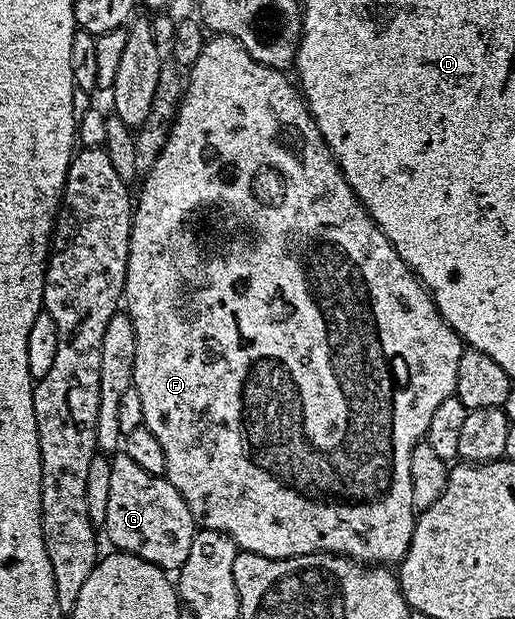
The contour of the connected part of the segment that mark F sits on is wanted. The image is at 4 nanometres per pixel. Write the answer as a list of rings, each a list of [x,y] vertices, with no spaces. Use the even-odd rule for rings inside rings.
[[[214,35],[207,38],[204,49],[200,49],[200,57],[188,68],[188,78],[184,83],[182,101],[179,105],[178,116],[174,120],[171,132],[168,133],[167,143],[163,151],[156,157],[150,171],[145,172],[142,192],[137,192],[136,206],[132,211],[130,221],[130,252],[126,262],[126,289],[124,292],[124,307],[128,312],[134,332],[136,333],[136,365],[134,366],[134,385],[136,393],[140,393],[140,401],[144,408],[144,426],[160,441],[160,449],[164,449],[166,458],[165,478],[184,497],[188,509],[192,513],[195,524],[207,531],[219,531],[244,551],[251,551],[260,557],[283,559],[308,553],[327,551],[333,555],[347,555],[363,565],[398,565],[408,553],[408,545],[412,541],[416,512],[412,501],[412,449],[417,443],[423,442],[428,429],[428,421],[432,421],[432,412],[456,389],[456,369],[460,365],[460,357],[464,350],[462,338],[444,321],[434,303],[434,297],[426,290],[410,266],[402,260],[400,253],[384,237],[384,233],[376,225],[376,221],[366,211],[366,207],[358,199],[358,194],[348,185],[344,173],[338,168],[338,162],[330,151],[330,146],[324,141],[316,121],[310,116],[306,100],[299,88],[286,80],[287,76],[281,71],[273,71],[268,65],[260,65],[246,50],[227,35]]]

